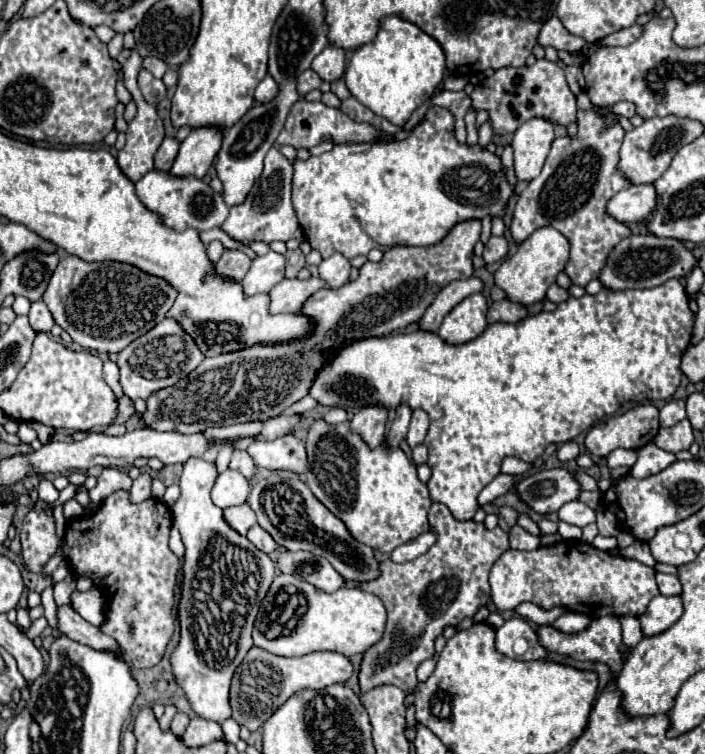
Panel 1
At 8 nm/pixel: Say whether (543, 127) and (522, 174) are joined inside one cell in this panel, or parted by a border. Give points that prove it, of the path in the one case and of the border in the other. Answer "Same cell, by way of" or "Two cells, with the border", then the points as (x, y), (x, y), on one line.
Same cell, by way of (536, 134), (530, 168)

